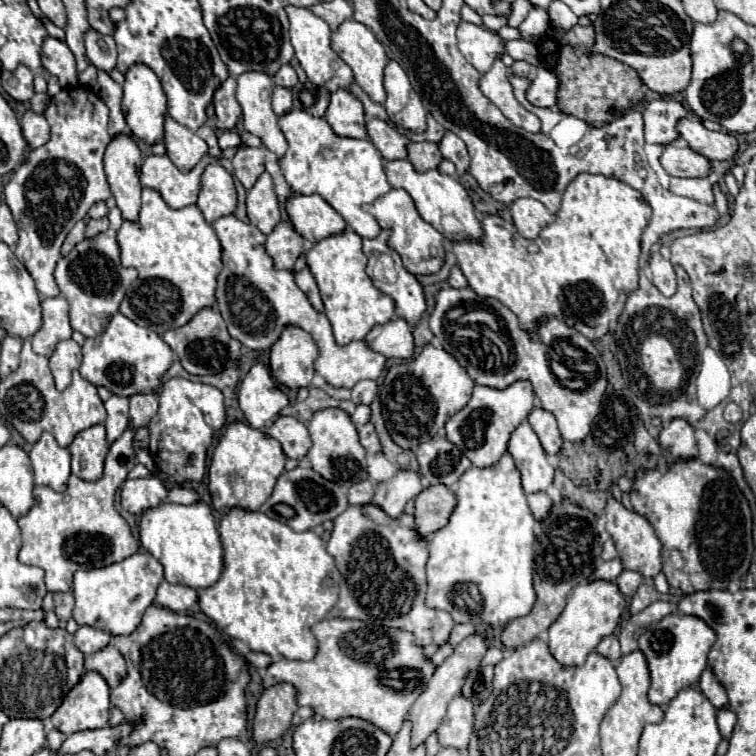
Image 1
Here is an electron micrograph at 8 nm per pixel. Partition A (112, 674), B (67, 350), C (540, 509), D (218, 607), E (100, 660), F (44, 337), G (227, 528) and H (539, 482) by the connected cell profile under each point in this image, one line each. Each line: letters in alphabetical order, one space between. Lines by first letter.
A E
B
C
D G
F
H

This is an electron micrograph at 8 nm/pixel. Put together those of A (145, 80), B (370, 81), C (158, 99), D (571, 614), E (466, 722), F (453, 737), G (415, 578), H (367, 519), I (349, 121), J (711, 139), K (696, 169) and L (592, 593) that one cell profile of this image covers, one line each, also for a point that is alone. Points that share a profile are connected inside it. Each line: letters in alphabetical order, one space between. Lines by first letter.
A C
B
D L
E F
G H
I
J
K

